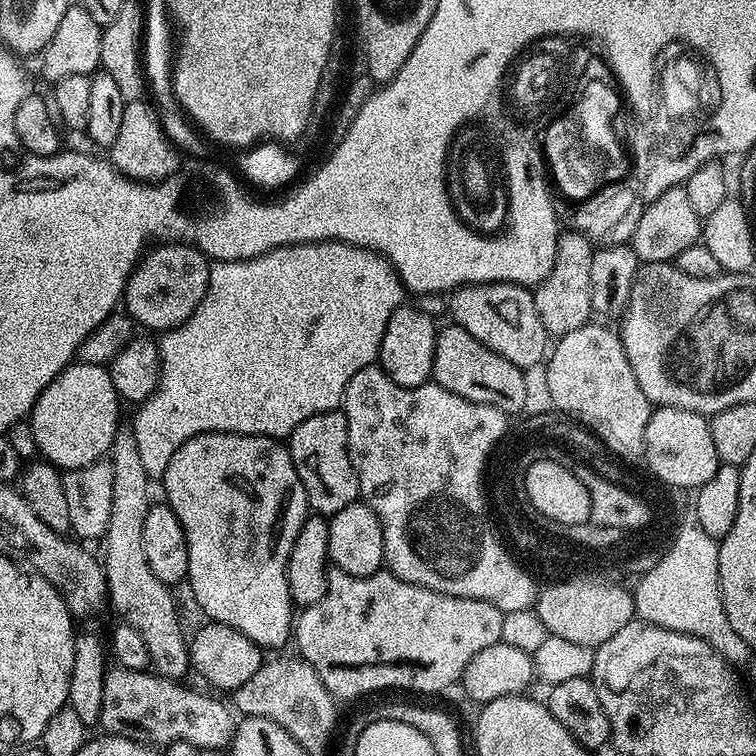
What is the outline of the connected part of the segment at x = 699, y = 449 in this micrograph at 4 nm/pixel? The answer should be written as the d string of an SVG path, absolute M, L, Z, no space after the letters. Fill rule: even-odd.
M657 407L646 426L643 463L652 463L657 477L664 484L683 489L697 489L719 470L721 462L718 450L714 450L714 438L710 438L710 420L707 415L681 408Z

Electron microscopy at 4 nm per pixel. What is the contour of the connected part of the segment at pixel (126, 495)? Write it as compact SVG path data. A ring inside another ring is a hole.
M122 424L116 429L112 443L110 463L113 470L112 508L110 522L104 535L106 556L102 565L106 573L107 595L113 604L118 617L123 623L134 626L138 634L146 641L150 650L153 671L163 679L178 682L191 669L191 651L182 632L180 620L176 614L176 606L172 598L173 592L160 579L154 577L146 562L146 554L142 543L142 525L150 507L148 487L150 481L142 467L136 445L130 441L131 425Z

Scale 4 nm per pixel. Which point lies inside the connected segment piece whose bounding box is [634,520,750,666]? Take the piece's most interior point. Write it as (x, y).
(681, 592)

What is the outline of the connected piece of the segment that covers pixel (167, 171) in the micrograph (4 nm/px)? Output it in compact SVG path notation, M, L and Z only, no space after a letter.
M143 99L125 103L122 126L118 129L118 138L114 138L110 149L110 163L117 172L121 172L129 180L159 182L177 172L181 167L179 160L181 157L173 142L169 140L153 105L144 103Z

